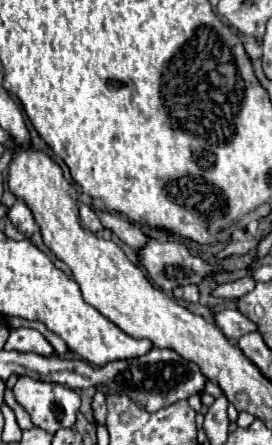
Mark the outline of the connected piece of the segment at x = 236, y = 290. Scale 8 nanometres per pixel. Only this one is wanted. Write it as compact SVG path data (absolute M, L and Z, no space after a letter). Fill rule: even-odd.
M250 275L233 282L227 282L218 285L212 291L212 297L224 299L239 299L245 294L251 292L256 286L256 281Z

